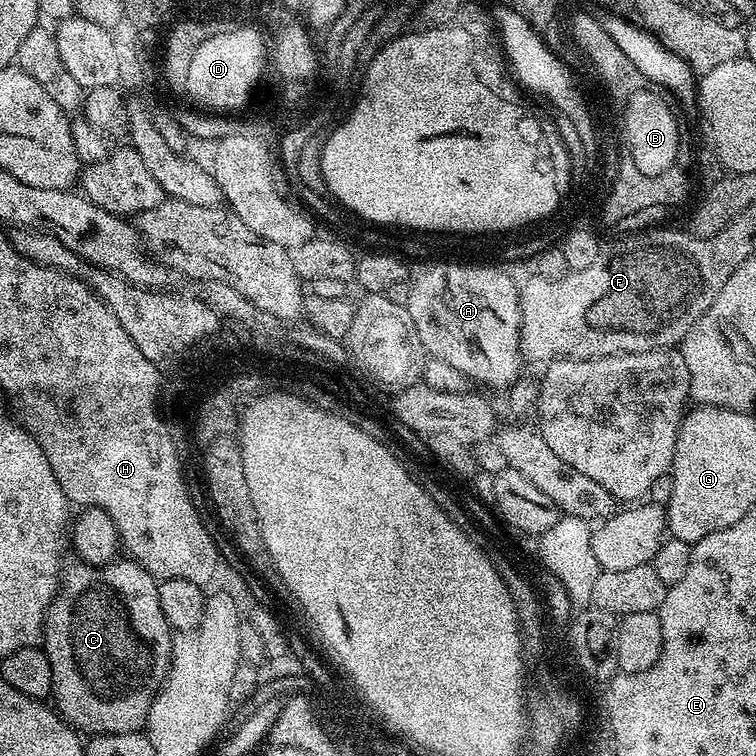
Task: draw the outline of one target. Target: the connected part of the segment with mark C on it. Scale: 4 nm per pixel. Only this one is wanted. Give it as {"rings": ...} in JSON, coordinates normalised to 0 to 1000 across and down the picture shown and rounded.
{"rings":[[[163,739],[140,746],[99,743],[91,751],[89,747],[78,763],[69,799],[58,813],[56,856],[66,870],[67,925],[75,926],[73,940],[97,964],[122,974],[187,967],[196,956],[196,940],[206,917],[216,909],[222,885],[228,882],[230,832],[214,812],[208,763],[179,741]]]}

